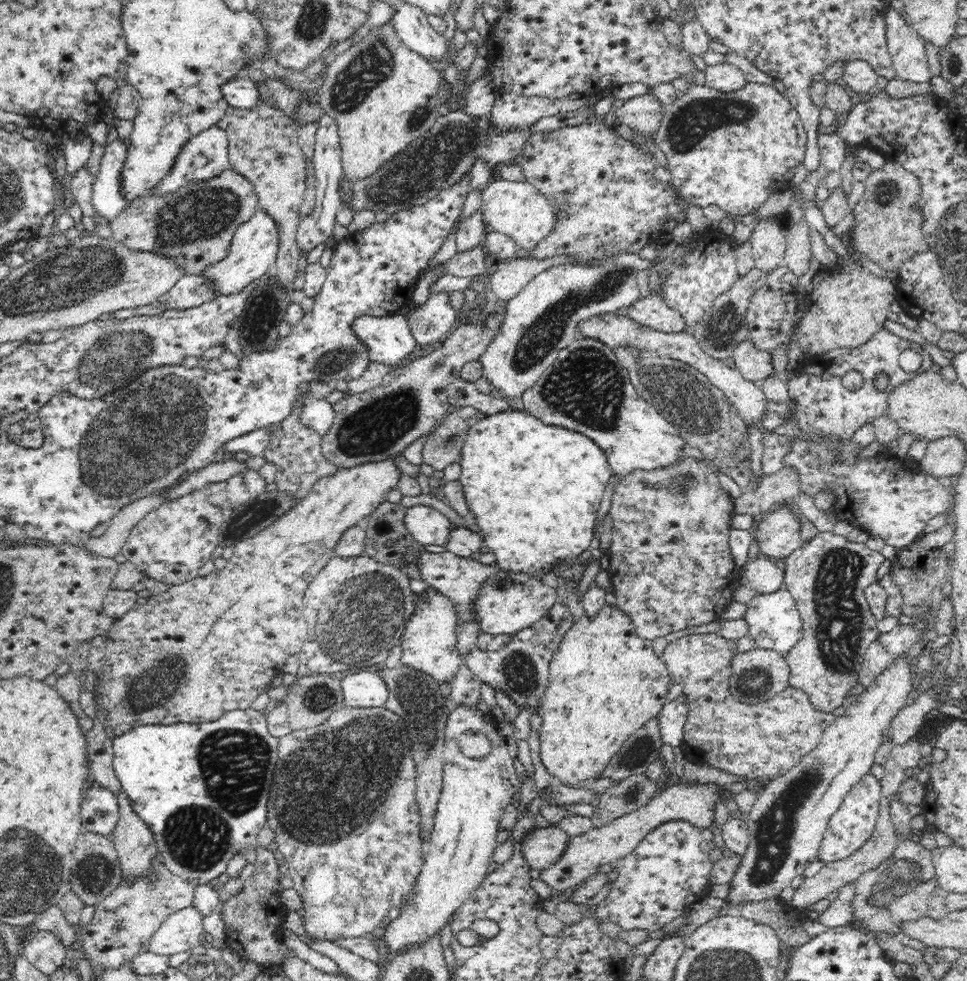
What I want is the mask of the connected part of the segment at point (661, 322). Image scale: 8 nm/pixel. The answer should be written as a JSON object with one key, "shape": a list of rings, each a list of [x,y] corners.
{"shape":[[[646,296],[628,307],[627,316],[641,325],[662,332],[680,332],[687,326],[685,318],[658,296]]]}

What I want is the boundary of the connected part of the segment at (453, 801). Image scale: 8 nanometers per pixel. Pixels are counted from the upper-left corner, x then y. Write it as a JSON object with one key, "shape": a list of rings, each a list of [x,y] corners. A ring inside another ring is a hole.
{"shape":[[[458,705],[448,712],[443,787],[434,817],[434,828],[424,847],[422,870],[412,892],[401,906],[400,915],[393,921],[387,921],[379,931],[390,959],[392,955],[422,944],[440,932],[487,877],[487,869],[493,862],[492,854],[499,846],[496,834],[500,818],[510,799],[518,795],[520,790],[521,778],[516,775],[513,758],[506,750],[506,738],[498,736],[497,724],[488,726],[486,714],[479,713],[480,709],[470,705]],[[476,729],[488,734],[492,740],[494,752],[484,760],[466,758],[458,748],[458,739]]]}

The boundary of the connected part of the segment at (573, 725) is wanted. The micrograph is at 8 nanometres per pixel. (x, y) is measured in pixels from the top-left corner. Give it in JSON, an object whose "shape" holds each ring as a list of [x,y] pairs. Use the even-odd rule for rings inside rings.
{"shape":[[[608,606],[594,617],[584,614],[574,620],[552,656],[549,679],[541,700],[542,728],[540,728],[539,756],[548,774],[571,787],[589,785],[600,778],[608,762],[618,754],[622,744],[648,720],[658,716],[667,703],[666,693],[672,686],[669,670],[654,652],[650,640],[640,638],[632,620],[618,606]]]}

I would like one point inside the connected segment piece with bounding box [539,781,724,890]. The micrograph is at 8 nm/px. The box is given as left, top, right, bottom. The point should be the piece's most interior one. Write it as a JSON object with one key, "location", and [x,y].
{"location":[693,802]}

